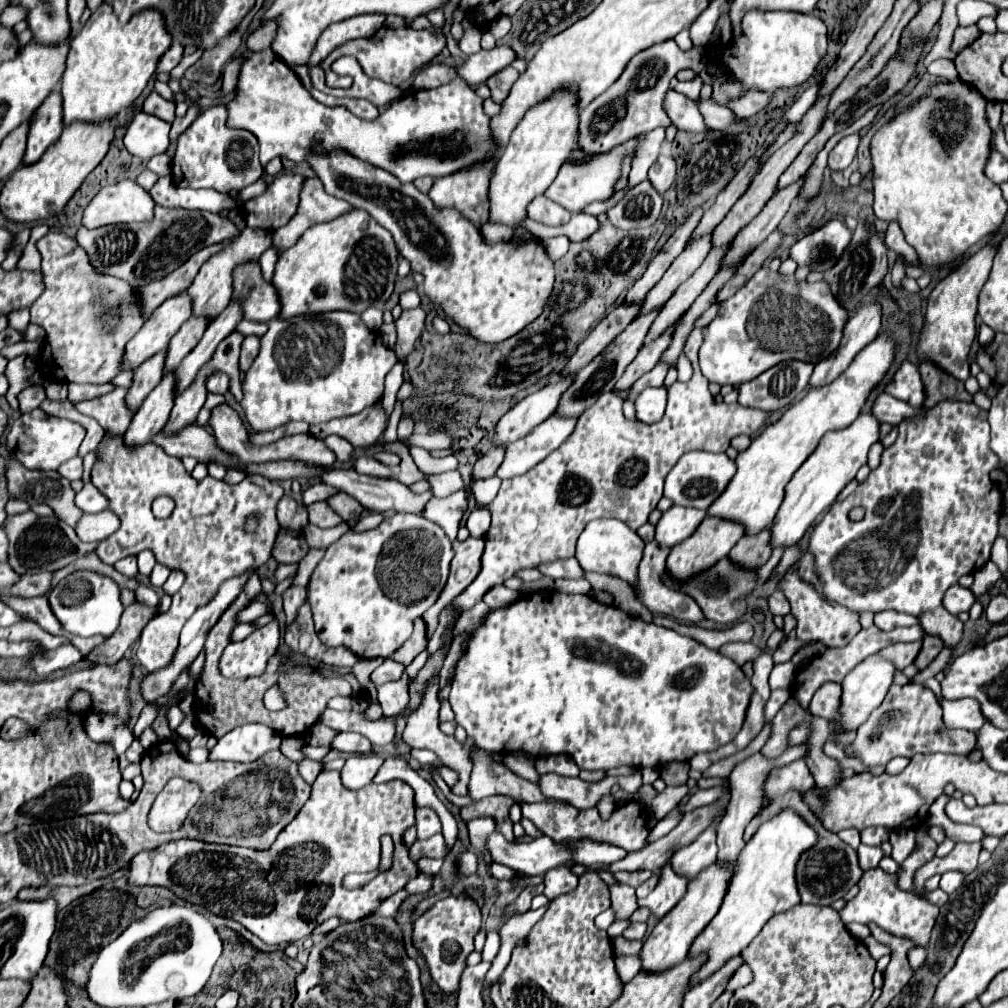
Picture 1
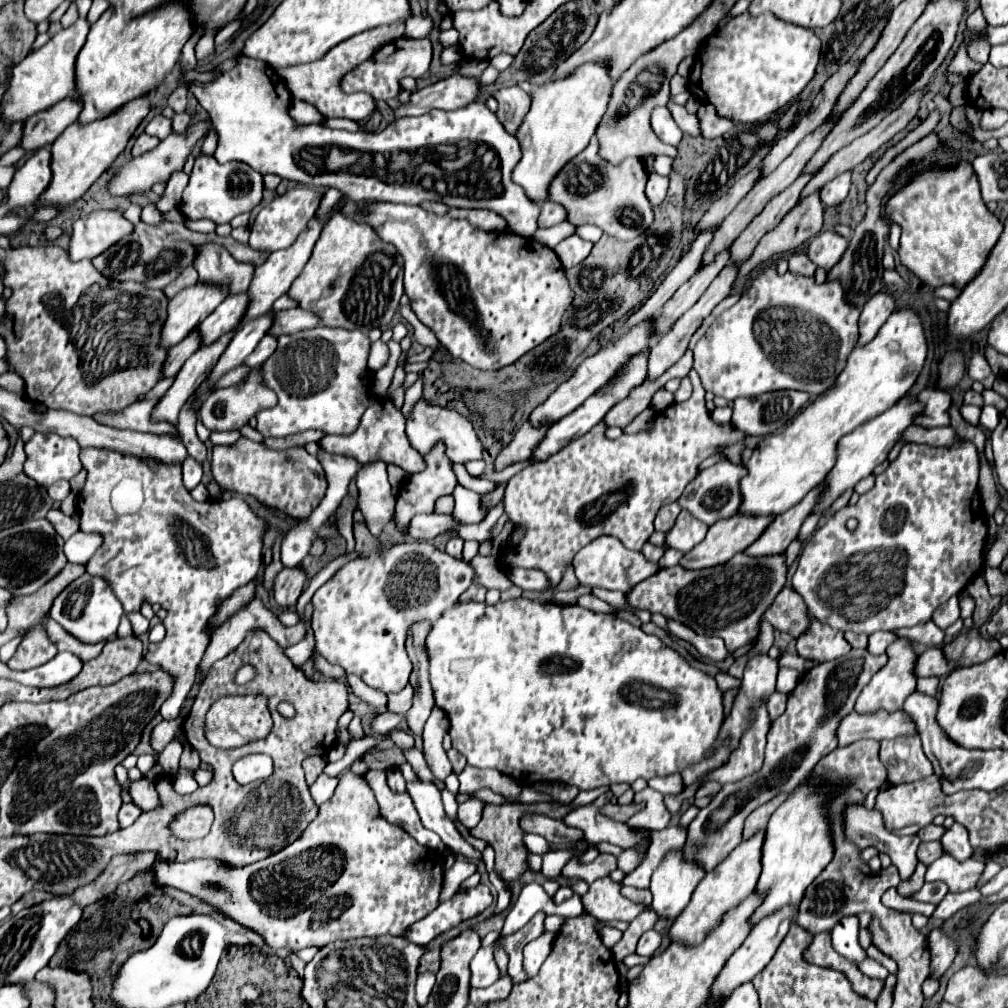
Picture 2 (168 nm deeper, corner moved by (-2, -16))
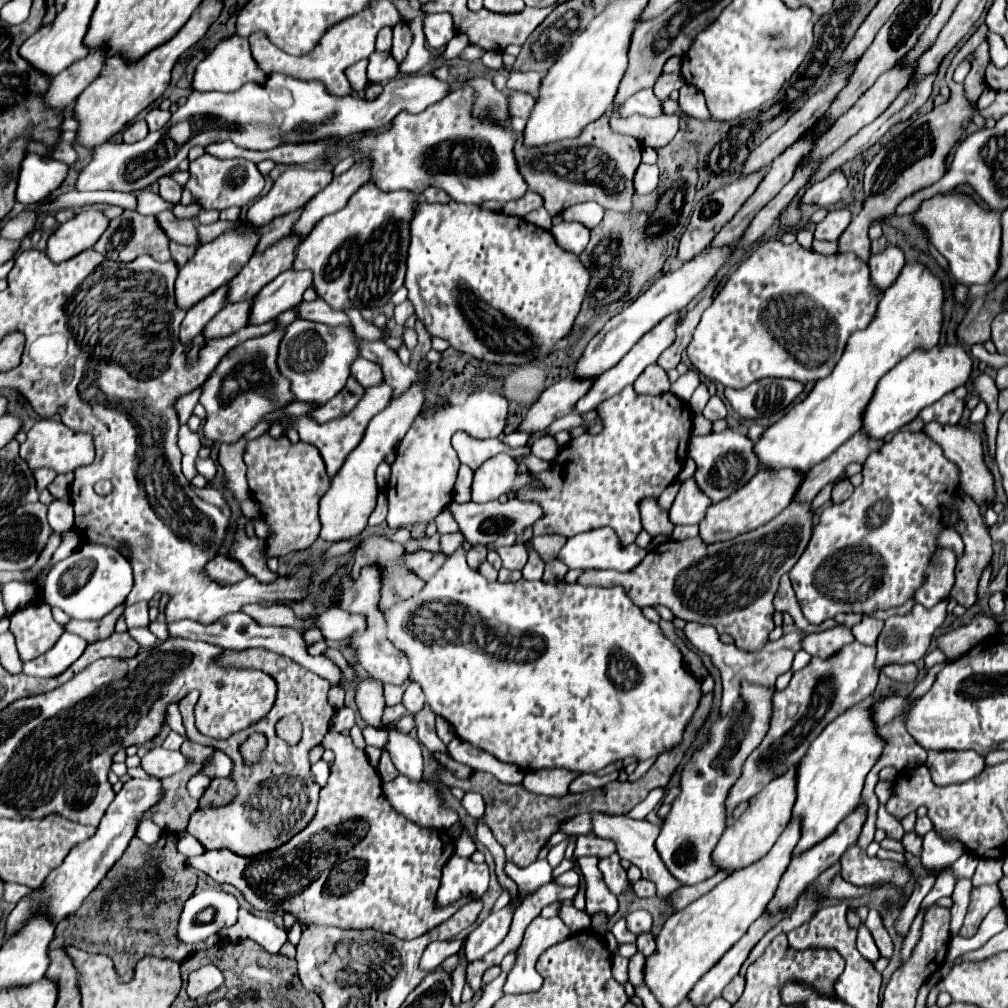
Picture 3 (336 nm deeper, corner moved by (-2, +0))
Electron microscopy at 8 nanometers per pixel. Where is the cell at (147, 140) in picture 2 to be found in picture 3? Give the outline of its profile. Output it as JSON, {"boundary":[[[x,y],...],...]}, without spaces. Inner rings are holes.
{"boundary":[[[139,120],[139,122],[133,122],[125,134],[123,134],[123,140],[125,142],[137,142],[137,140],[143,140],[147,136],[149,128],[147,128],[147,122],[145,120]]]}

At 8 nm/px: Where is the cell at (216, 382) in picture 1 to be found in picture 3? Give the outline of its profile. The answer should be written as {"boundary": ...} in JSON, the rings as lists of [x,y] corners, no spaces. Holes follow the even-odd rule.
{"boundary":[[[269,332],[265,336],[235,346],[211,372],[211,376],[203,384],[203,392],[199,398],[199,402],[207,410],[203,432],[209,440],[229,444],[237,442],[263,418],[265,412],[283,408],[285,404],[293,402],[293,396],[289,392],[289,380],[279,374],[275,362],[281,336],[283,332]]]}

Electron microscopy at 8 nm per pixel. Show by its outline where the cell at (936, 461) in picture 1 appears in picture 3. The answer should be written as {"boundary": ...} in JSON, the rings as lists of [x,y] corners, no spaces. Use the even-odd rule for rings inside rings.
{"boundary":[[[901,430],[891,442],[885,442],[879,452],[873,452],[863,464],[863,484],[855,488],[849,500],[823,508],[803,556],[789,572],[805,618],[811,624],[821,624],[837,614],[871,614],[911,600],[917,588],[923,586],[925,570],[933,554],[939,550],[939,534],[945,528],[955,528],[961,520],[955,510],[949,510],[949,506],[955,504],[957,488],[957,464],[951,464],[951,460],[943,456],[943,450],[939,450],[939,444],[935,444],[925,432]]]}

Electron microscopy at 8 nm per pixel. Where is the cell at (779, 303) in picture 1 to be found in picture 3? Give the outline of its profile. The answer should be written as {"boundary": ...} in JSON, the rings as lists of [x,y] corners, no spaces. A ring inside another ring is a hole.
{"boundary":[[[769,240],[765,242],[763,246],[759,246],[759,250],[755,250],[735,272],[733,276],[727,280],[727,284],[723,286],[723,290],[715,296],[713,304],[703,312],[703,318],[699,322],[699,326],[695,328],[695,334],[693,334],[693,340],[691,344],[687,346],[687,356],[693,364],[693,368],[697,368],[703,376],[707,376],[709,380],[713,382],[721,382],[723,386],[731,386],[731,388],[743,388],[755,380],[729,380],[729,378],[793,378],[793,380],[799,380],[803,384],[807,382],[817,382],[821,378],[825,378],[833,368],[835,364],[839,362],[843,350],[845,350],[845,344],[847,344],[847,338],[855,332],[855,330],[861,330],[861,328],[867,328],[867,324],[871,322],[875,310],[877,310],[877,292],[869,280],[869,266],[865,262],[861,262],[857,256],[851,256],[851,254],[833,254],[833,256],[823,256],[823,254],[817,254],[813,250],[803,250],[797,242],[795,244],[789,244],[785,246],[781,240]]]}

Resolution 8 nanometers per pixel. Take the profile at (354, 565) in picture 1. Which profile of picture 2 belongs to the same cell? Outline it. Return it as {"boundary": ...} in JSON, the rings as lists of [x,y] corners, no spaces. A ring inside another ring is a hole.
{"boundary":[[[429,542],[395,544],[369,558],[355,558],[337,570],[313,596],[315,610],[311,626],[315,632],[315,650],[329,664],[337,664],[347,674],[359,676],[367,686],[381,692],[399,692],[407,686],[411,674],[411,660],[405,652],[407,626],[423,618],[433,622],[443,608],[449,608],[473,584],[473,576],[475,572],[471,564],[437,550]]]}

